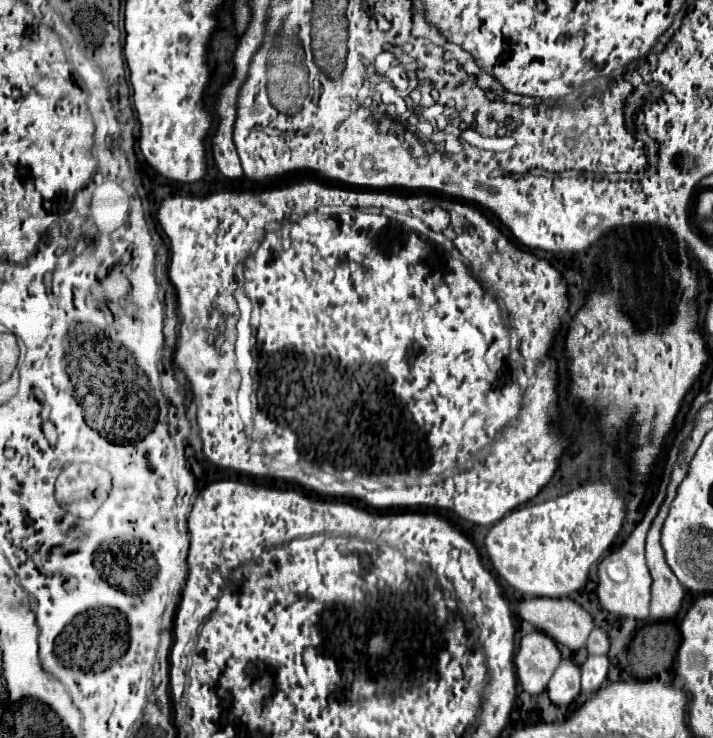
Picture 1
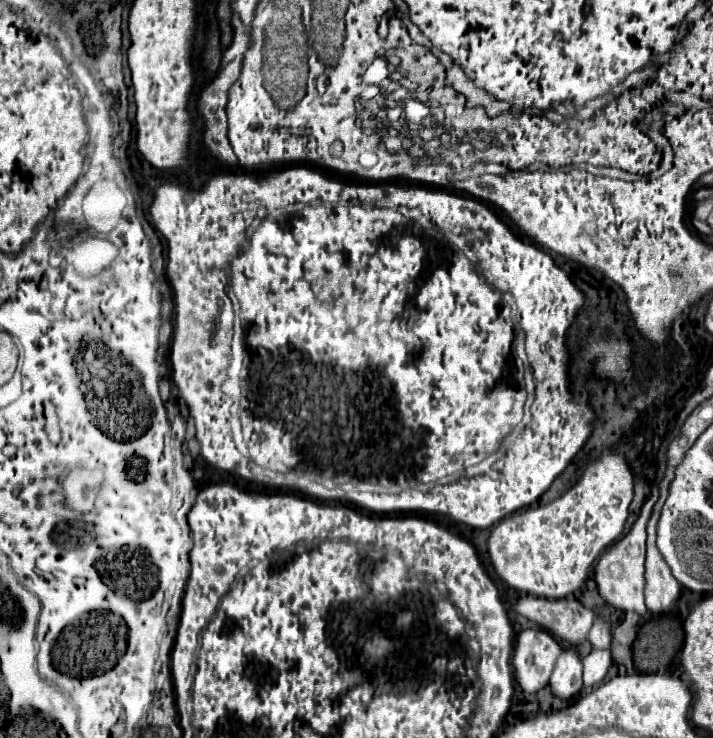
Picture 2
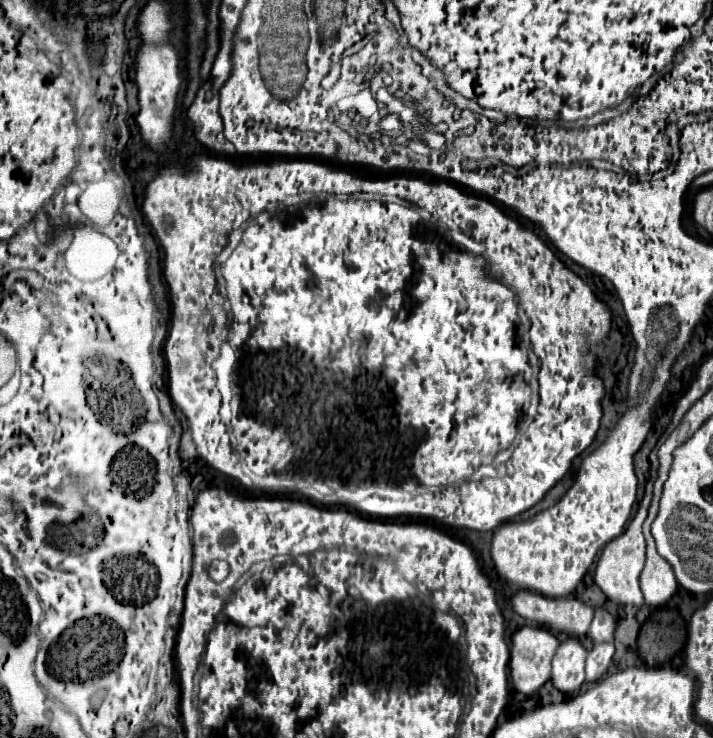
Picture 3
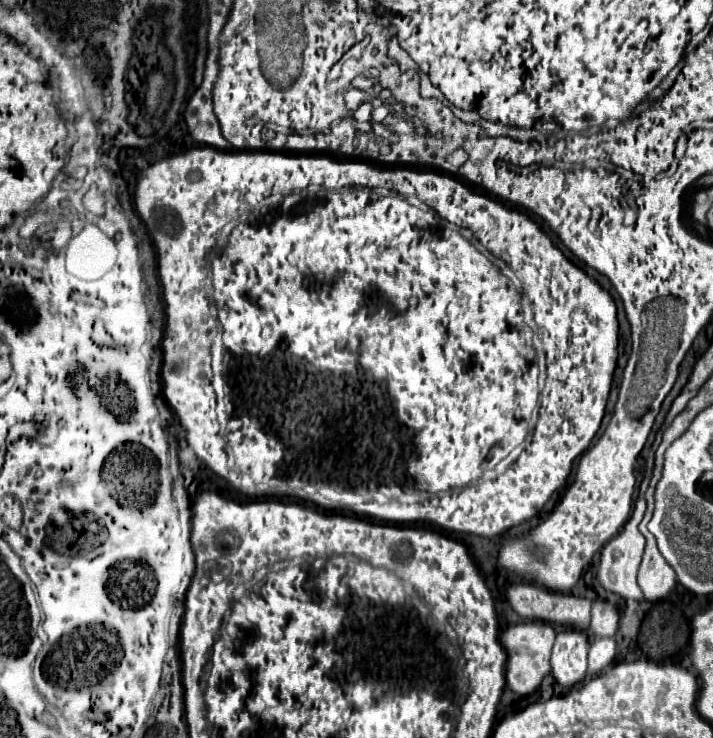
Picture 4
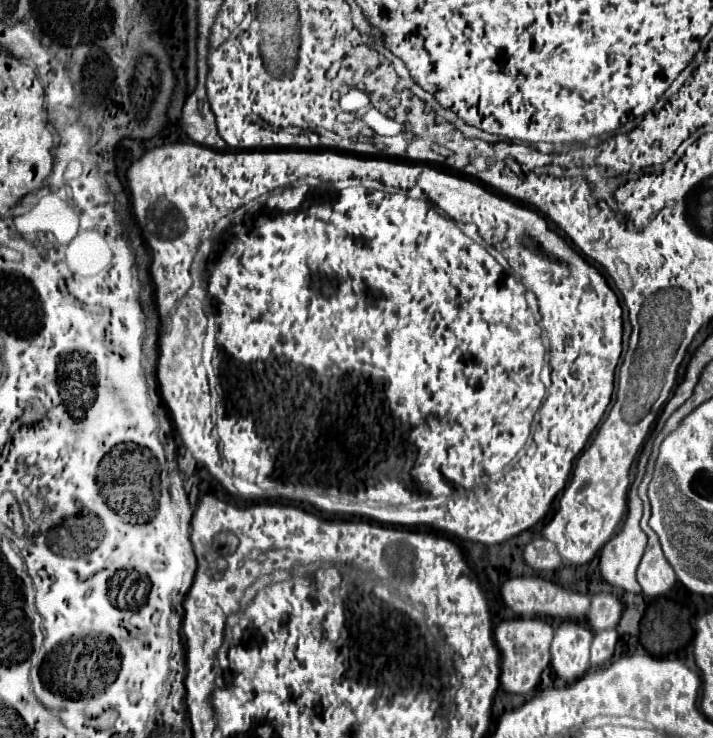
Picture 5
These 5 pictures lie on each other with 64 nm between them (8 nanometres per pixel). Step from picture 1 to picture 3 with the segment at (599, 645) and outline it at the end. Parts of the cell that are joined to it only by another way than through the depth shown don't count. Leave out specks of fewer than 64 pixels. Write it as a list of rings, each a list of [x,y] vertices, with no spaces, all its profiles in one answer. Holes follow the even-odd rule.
[[[596,608],[588,636],[592,636],[594,642],[610,642],[614,638],[614,630],[616,618],[606,608]]]

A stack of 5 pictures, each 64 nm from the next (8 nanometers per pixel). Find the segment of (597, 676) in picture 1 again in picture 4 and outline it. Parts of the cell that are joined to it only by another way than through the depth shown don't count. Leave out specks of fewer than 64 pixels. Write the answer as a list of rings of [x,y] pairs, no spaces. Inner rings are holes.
[[[594,638],[588,656],[588,672],[600,674],[606,666],[612,664],[616,654],[616,640],[614,638]]]

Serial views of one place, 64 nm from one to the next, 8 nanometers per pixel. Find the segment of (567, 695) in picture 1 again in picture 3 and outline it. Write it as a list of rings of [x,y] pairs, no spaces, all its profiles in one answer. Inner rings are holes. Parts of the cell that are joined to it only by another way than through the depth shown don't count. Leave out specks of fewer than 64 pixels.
[[[578,638],[560,640],[552,660],[552,682],[560,692],[574,692],[584,684],[586,648]]]

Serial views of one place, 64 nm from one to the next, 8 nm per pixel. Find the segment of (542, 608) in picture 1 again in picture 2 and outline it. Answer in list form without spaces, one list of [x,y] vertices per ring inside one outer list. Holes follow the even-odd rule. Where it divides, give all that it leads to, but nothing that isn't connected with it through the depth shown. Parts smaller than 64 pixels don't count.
[[[522,596],[516,602],[516,612],[574,646],[588,636],[594,620],[594,612],[584,608],[576,598],[548,600],[540,596]]]

